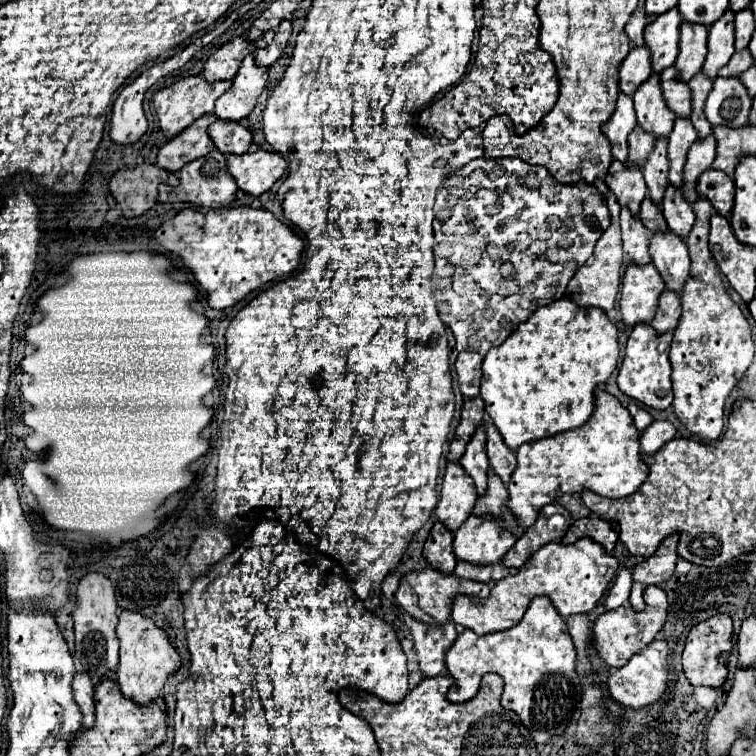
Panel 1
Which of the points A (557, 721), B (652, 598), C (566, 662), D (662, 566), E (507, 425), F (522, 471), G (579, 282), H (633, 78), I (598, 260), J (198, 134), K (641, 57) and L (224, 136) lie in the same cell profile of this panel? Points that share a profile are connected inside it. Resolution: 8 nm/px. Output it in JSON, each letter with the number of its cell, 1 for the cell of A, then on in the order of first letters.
{"A":1,"B":2,"C":1,"D":3,"E":4,"F":5,"G":6,"H":7,"I":6,"J":8,"K":7,"L":9}

